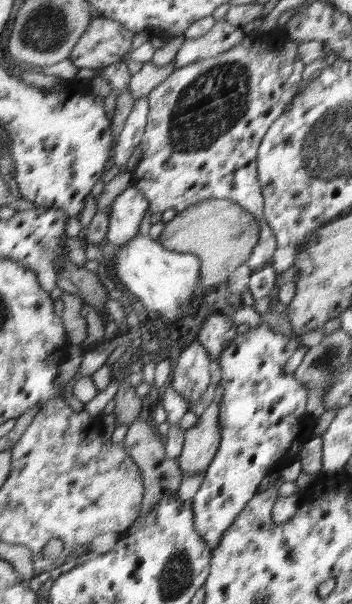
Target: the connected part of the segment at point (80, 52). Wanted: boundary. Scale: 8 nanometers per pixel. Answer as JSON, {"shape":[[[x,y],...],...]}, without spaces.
{"shape":[[[96,17],[69,56],[79,70],[110,67],[122,61],[132,42],[132,32],[123,24],[106,17]]]}

